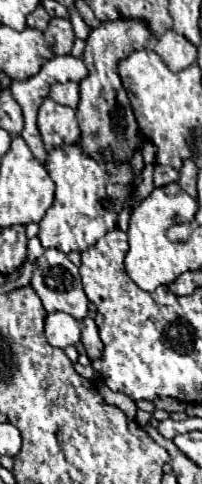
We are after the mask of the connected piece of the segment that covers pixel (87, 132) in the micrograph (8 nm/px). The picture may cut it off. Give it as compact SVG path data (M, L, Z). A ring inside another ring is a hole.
M120 17L116 21L104 21L100 27L92 29L86 39L84 61L88 65L88 77L80 83L80 103L76 109L80 129L82 129L82 147L84 153L104 161L100 149L112 147L116 161L130 161L130 155L140 149L138 141L138 123L132 113L132 105L126 89L122 87L118 75L120 59L126 59L130 53L144 49L152 39L152 31L144 19Z

